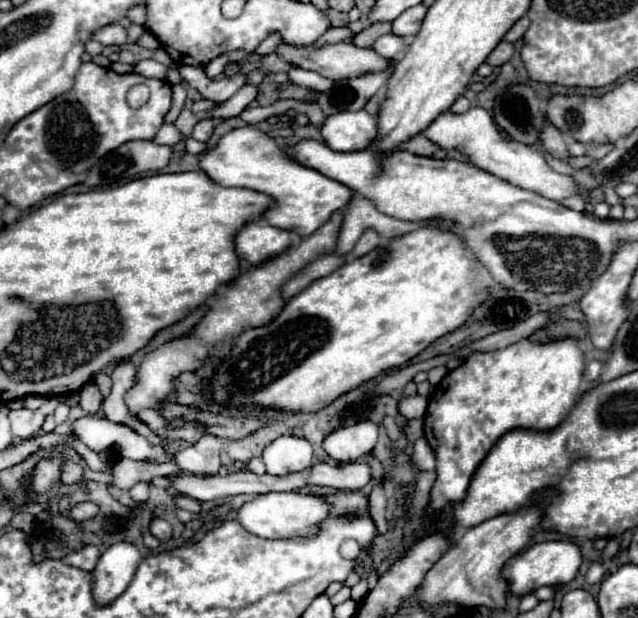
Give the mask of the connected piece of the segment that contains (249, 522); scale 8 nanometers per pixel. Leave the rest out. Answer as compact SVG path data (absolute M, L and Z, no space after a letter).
M267 493L259 495L253 501L243 503L237 509L237 523L241 523L249 533L265 539L285 539L285 537L303 537L313 535L319 529L319 523L327 517L329 505L317 495L291 493Z

